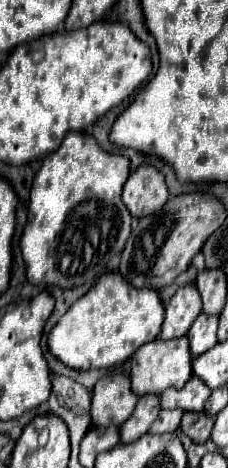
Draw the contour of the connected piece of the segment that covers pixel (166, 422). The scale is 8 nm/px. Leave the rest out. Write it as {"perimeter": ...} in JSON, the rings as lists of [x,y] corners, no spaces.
{"perimeter":[[[173,408],[173,410],[163,410],[157,420],[151,424],[151,432],[153,434],[163,434],[163,432],[175,432],[179,428],[183,410]]]}

